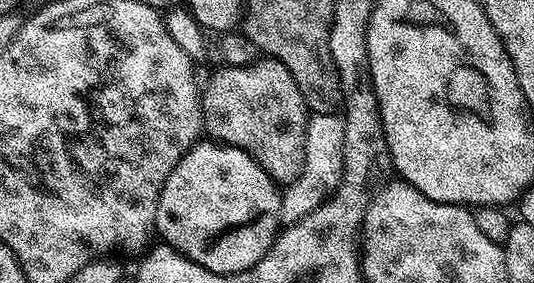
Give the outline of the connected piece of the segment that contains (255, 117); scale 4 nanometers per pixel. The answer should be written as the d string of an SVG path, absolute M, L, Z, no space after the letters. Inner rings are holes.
M267 56L257 57L246 66L224 64L220 68L202 86L202 113L207 137L246 152L271 176L273 182L293 182L302 172L306 160L306 128L310 117L302 92L298 92L298 84L294 84L294 76L290 76L288 69L277 58Z

